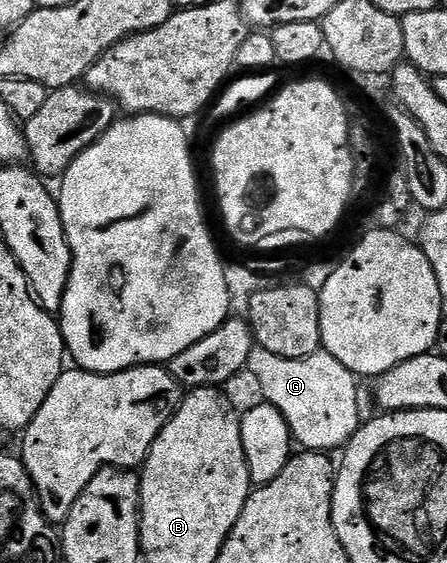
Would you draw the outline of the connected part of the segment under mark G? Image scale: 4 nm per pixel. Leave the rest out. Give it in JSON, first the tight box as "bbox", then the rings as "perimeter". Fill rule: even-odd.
{"bbox":[246,346,362,453],"perimeter":[[[255,346],[246,362],[248,371],[259,380],[265,402],[280,409],[293,440],[303,450],[332,453],[349,443],[362,422],[358,415],[357,378],[326,350],[319,349],[302,359],[278,357]]]}

